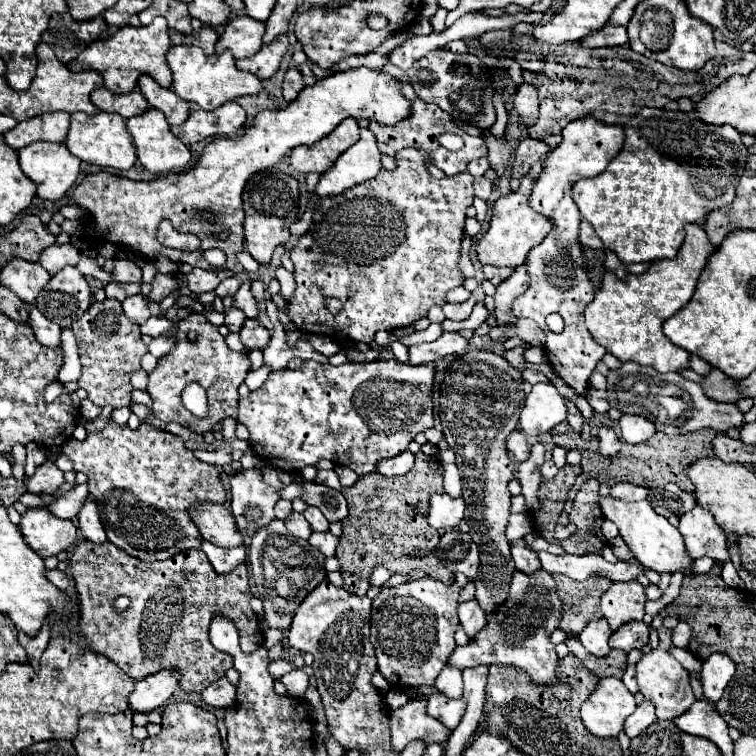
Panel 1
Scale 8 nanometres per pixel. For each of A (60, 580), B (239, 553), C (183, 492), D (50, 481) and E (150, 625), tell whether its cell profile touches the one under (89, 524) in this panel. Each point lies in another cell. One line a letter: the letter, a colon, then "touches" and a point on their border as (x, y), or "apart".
A: apart
B: apart
C: touches (99, 515)
D: apart
E: touches (92, 542)

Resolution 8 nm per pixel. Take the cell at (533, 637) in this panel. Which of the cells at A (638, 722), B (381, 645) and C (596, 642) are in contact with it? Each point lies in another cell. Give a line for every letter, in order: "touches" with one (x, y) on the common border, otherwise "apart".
A: apart
B: touches (451, 654)
C: apart

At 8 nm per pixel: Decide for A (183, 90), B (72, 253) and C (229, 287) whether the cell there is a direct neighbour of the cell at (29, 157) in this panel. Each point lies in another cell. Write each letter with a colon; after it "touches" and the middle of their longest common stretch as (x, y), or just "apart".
A: apart
B: apart
C: apart

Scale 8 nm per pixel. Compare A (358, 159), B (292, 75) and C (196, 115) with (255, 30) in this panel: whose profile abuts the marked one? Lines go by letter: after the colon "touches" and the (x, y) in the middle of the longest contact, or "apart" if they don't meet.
A: apart
B: apart
C: apart

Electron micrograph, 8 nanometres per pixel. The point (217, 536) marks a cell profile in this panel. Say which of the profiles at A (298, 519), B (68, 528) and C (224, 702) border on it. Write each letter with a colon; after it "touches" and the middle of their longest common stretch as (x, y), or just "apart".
A: apart
B: apart
C: apart

